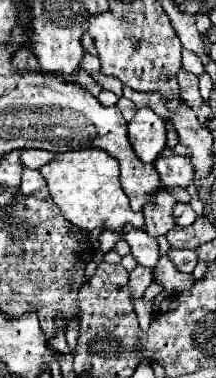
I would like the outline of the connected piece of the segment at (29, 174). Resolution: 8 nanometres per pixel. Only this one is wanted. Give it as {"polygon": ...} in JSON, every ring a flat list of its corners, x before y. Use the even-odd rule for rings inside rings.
{"polygon":[[24,168,24,172,22,172,22,186,20,186,20,192,22,192,22,194,28,194,28,192,42,190,42,188,46,188,46,182,44,182,42,176,38,174,38,170]]}

